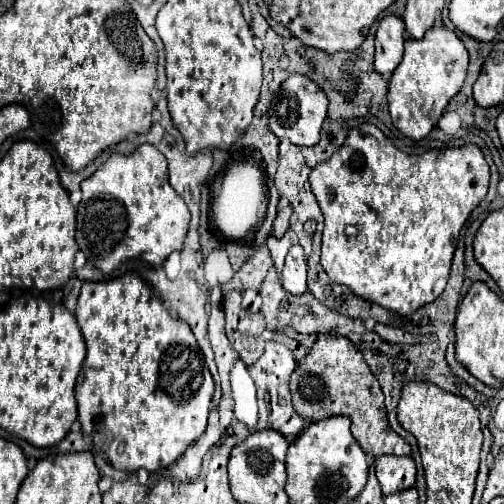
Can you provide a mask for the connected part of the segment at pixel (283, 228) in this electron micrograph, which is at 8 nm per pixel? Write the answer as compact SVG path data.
M292 207L280 209L276 215L276 221L274 221L274 237L282 237L288 231L290 221L292 221Z

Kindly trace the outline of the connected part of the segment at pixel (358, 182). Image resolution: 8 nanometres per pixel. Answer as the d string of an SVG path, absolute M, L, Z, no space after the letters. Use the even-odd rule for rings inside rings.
M364 123L350 129L348 141L328 161L318 163L310 173L312 193L326 217L322 237L322 267L332 283L346 285L362 299L400 315L410 315L432 303L446 287L454 257L452 239L460 237L474 207L486 197L490 167L478 145L406 155L374 125Z

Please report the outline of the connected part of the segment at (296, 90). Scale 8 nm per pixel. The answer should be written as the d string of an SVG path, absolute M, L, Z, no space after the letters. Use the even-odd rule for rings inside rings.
M290 75L282 87L272 95L272 105L270 105L270 131L278 139L288 139L294 145L316 145L320 139L320 127L326 119L326 109L328 109L328 97L320 89L318 83L304 75Z

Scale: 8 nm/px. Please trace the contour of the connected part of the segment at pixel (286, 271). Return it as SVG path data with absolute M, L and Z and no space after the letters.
M294 245L288 255L286 255L286 263L282 269L282 287L292 293L292 295L302 295L306 291L306 257L304 257L304 249L300 245Z

